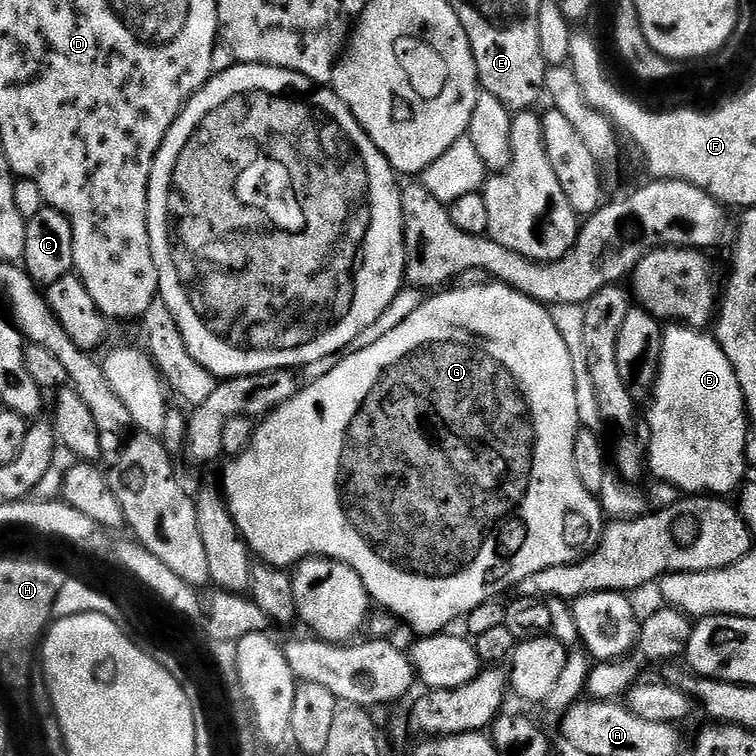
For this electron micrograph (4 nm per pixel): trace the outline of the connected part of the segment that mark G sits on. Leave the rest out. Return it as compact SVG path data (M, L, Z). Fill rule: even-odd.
M485 282L456 287L452 286L447 290L440 290L429 295L424 303L418 306L418 310L414 310L414 314L410 314L410 318L406 318L406 322L402 322L402 326L397 326L396 329L390 330L390 334L378 338L378 342L374 342L374 346L349 351L347 355L340 358L345 358L345 360L337 359L335 361L337 364L325 376L318 377L313 384L305 383L296 396L290 398L290 402L278 406L263 417L257 423L256 432L252 435L248 449L229 463L232 465L225 470L224 484L222 483L224 498L228 501L228 509L238 526L240 537L244 539L249 552L257 561L285 570L291 569L301 560L306 560L310 556L322 556L326 560L342 562L353 568L358 574L358 578L362 578L362 586L366 586L369 597L375 603L377 600L384 607L381 609L385 613L395 616L397 621L404 623L405 620L420 636L435 636L445 631L449 626L452 626L448 624L454 623L459 616L460 619L467 617L469 612L482 606L486 601L503 597L502 594L507 588L515 589L522 582L522 578L530 578L530 574L538 574L538 570L546 570L550 566L576 563L589 551L590 545L595 546L600 543L600 535L604 533L606 523L599 499L590 490L586 490L586 486L582 486L582 482L578 479L578 470L574 470L574 442L576 436L582 431L582 425L578 418L578 394L574 390L574 362L570 358L570 350L566 350L566 342L562 342L562 334L558 334L558 326L552 320L551 311L538 301L532 300L520 292L515 292L507 284Z

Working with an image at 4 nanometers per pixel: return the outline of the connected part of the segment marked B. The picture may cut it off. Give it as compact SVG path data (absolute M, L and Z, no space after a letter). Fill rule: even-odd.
M672 322L664 328L664 341L660 355L660 373L651 389L652 401L646 408L648 429L648 467L660 480L681 488L684 494L711 494L717 498L735 493L745 483L744 475L750 471L748 462L748 423L750 417L744 406L742 386L730 366L730 358L722 354L715 335L690 328L687 324Z

